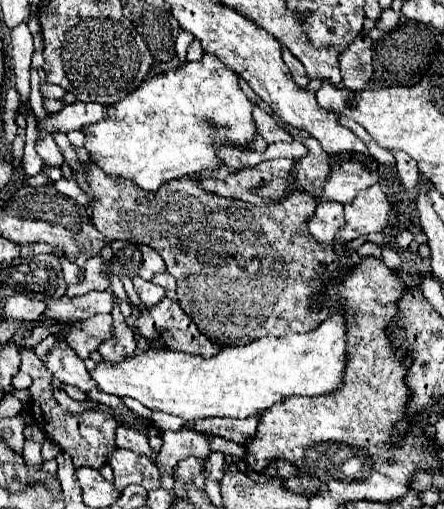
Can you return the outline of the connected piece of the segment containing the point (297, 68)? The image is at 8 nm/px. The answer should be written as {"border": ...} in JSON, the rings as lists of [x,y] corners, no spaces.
{"border":[[[283,48],[283,60],[285,60],[287,68],[291,70],[291,74],[293,74],[293,80],[295,80],[295,82],[297,82],[301,88],[307,88],[311,80],[307,78],[303,64],[301,64],[299,60],[295,60],[295,56],[291,56],[291,54],[287,52],[287,48]]]}

